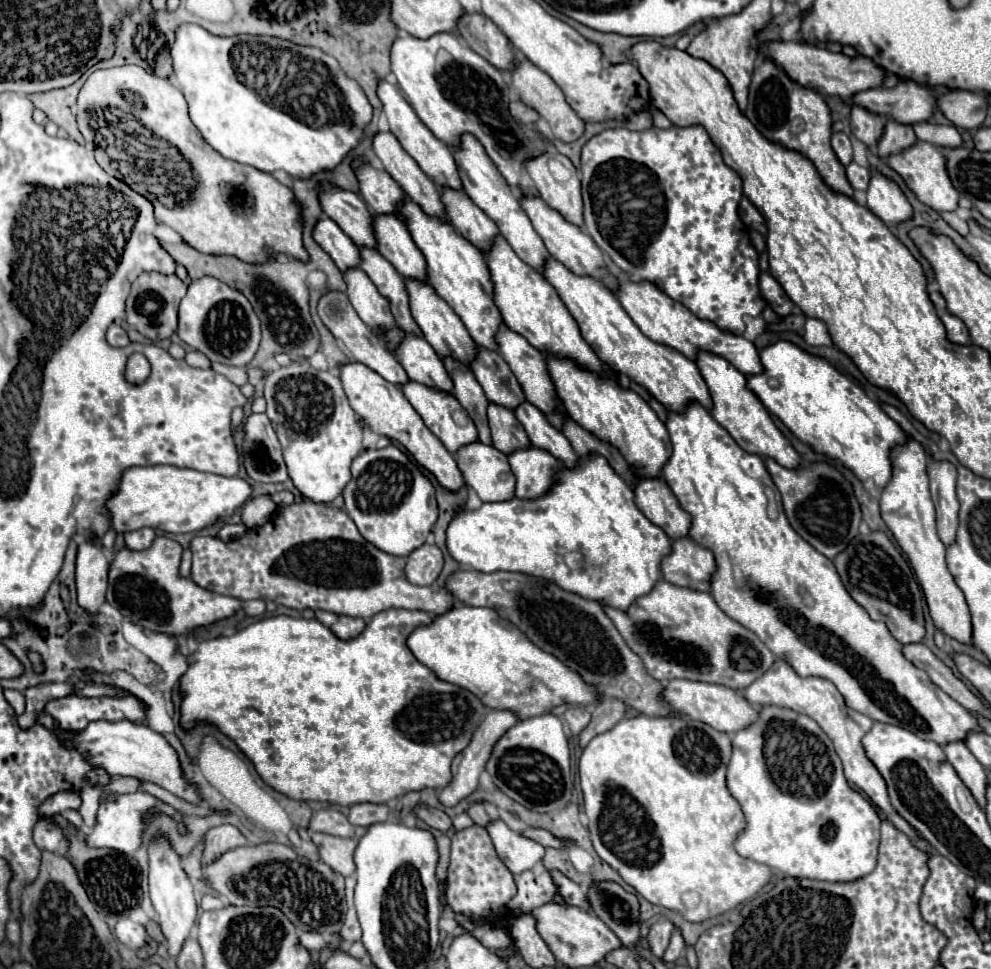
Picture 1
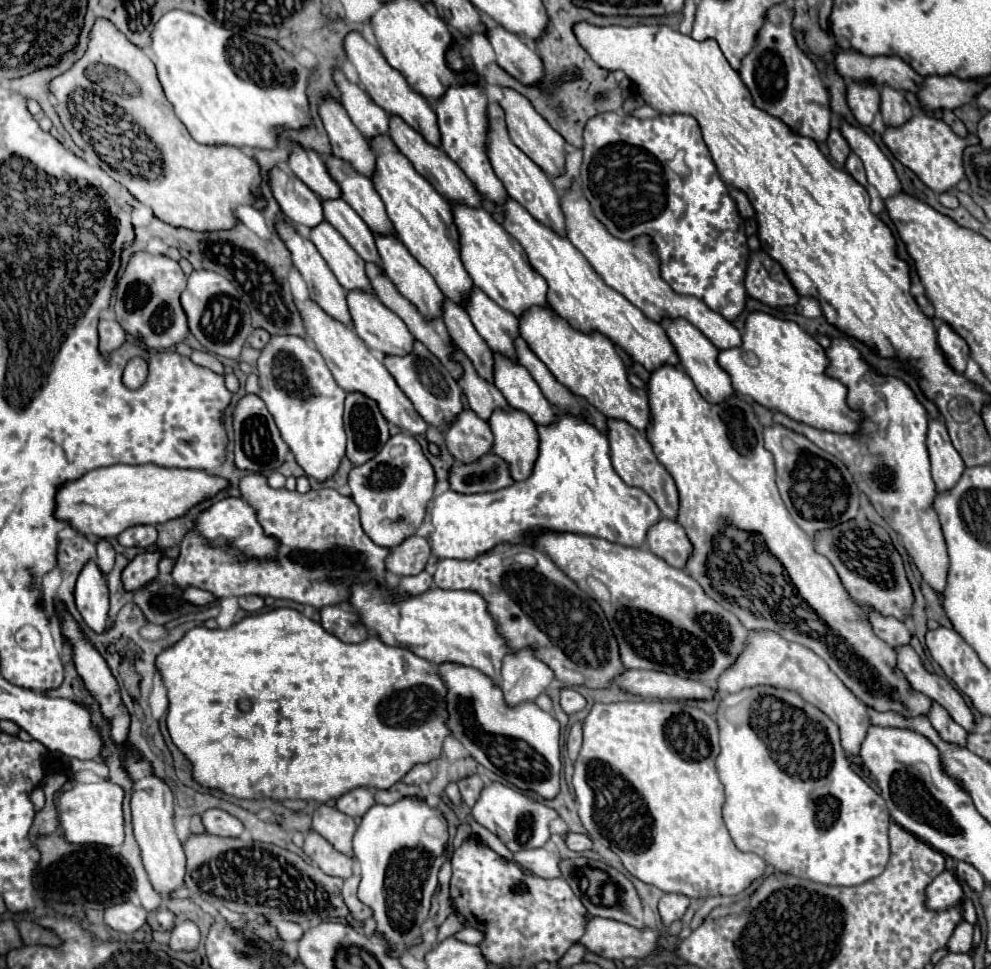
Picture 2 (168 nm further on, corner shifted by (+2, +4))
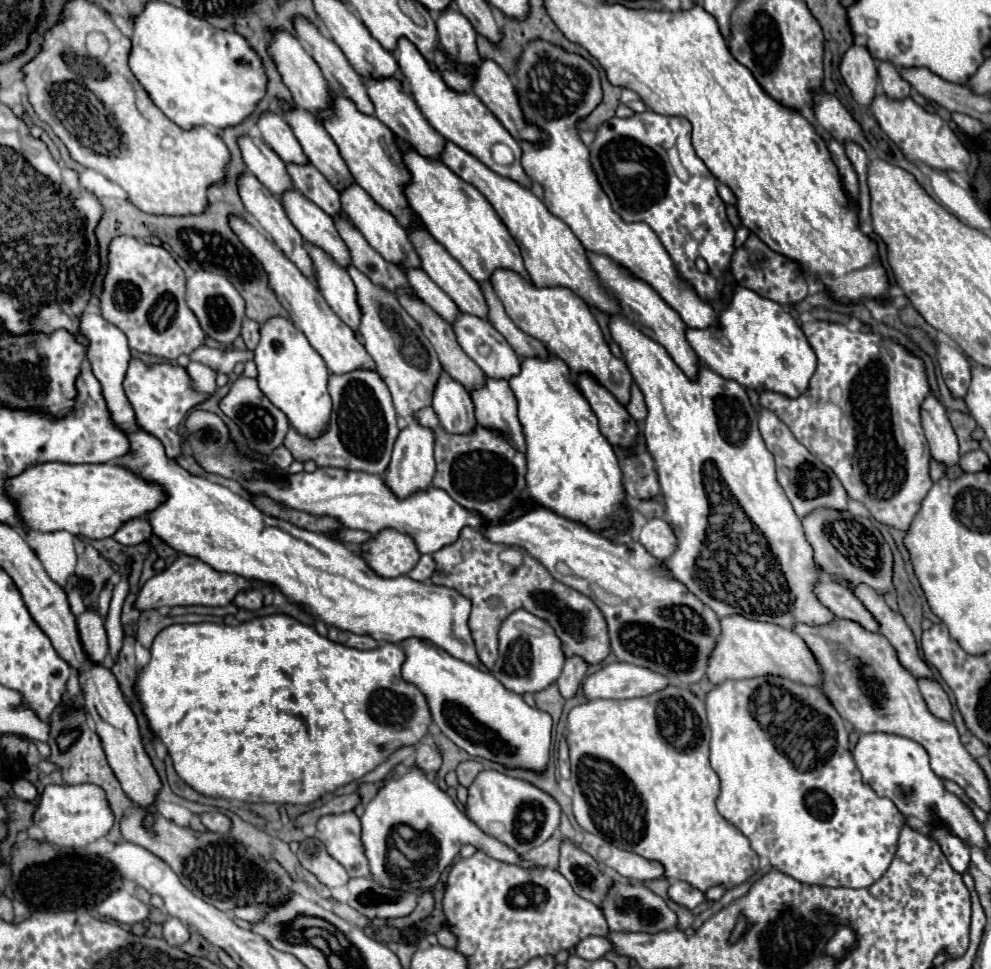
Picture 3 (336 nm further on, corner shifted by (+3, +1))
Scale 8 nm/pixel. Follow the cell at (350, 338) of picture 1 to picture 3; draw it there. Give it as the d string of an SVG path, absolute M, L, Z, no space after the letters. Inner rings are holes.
M246 174L246 176L242 176L240 180L238 180L238 188L240 188L240 198L242 198L242 202L244 202L244 208L256 218L256 222L266 230L266 234L270 234L272 236L272 240L274 240L274 244L284 252L284 256L288 258L288 260L292 260L296 266L298 266L298 270L306 276L306 278L310 278L312 282L316 282L318 278L316 278L316 272L314 272L314 262L310 260L310 254L308 254L308 250L306 250L306 246L304 246L304 238L300 236L300 232L294 228L294 224L290 222L290 218L286 216L286 210L282 208L282 202L276 198L276 196L272 196L254 176L250 176L250 174Z

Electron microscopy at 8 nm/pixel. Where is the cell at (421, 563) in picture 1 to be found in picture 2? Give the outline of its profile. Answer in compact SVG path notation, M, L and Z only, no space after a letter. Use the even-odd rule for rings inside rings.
M411 535L397 547L389 549L389 555L385 557L385 569L397 577L415 575L425 569L429 555L431 555L429 541L425 537Z

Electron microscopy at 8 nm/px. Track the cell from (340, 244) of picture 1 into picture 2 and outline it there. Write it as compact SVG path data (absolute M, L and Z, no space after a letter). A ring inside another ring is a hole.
M273 167L269 171L269 187L281 211L293 223L315 227L319 225L319 221L323 221L323 209L319 205L319 197L289 169Z

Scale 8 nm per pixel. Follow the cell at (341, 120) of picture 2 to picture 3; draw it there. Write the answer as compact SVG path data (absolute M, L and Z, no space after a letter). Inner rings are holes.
M276 30L274 32L274 42L270 46L270 54L274 58L274 64L276 64L276 70L282 74L282 80L284 84L290 88L292 96L294 96L294 102L310 112L320 124L322 124L322 116L318 116L318 108L330 108L330 100L326 100L326 92L330 92L318 64L314 62L312 56L308 56L302 46L298 44L298 40L294 36L290 36L288 32L284 30Z

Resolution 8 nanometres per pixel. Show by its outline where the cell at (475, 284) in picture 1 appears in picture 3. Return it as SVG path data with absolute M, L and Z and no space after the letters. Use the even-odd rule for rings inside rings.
M332 92L332 96L334 96L334 108L324 114L324 118L326 118L324 128L332 136L336 146L340 148L340 154L342 154L344 162L348 164L354 180L358 180L358 184L362 184L362 188L366 188L366 192L370 192L370 198L380 208L386 208L386 212L390 212L398 220L398 224L402 224L402 228L412 232L412 222L416 220L416 214L410 208L410 204L406 204L406 184L410 184L410 172L406 172L406 168L402 168L402 152L398 152L398 144L394 144L392 130L386 128L376 116L366 116L366 114L358 112L354 102L350 102L348 98L340 98L340 96L336 96L336 92Z

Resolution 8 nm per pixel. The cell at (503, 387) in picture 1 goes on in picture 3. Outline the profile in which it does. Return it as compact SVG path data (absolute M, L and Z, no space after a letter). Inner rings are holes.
M408 270L406 272L408 282L412 284L414 292L418 294L418 298L428 304L430 308L434 308L434 312L438 312L438 316L442 316L442 320L446 320L450 324L450 320L454 320L454 312L458 312L458 306L450 300L448 294L444 294L430 278L424 270Z

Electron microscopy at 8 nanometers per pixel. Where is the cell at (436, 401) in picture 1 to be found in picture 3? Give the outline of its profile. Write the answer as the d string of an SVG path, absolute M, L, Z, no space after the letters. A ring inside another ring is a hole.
M354 266L348 268L350 278L358 290L358 302L362 308L360 334L368 354L374 358L378 374L390 388L394 406L400 416L412 416L414 412L430 406L430 392L434 392L434 380L438 380L440 360L432 344L422 336L418 322L400 306L398 298L388 290L372 284L362 272Z

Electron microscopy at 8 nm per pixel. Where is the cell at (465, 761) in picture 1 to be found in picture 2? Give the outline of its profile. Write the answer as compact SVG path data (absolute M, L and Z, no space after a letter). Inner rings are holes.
M525 647L503 657L501 689L509 705L533 701L553 679L553 669L535 655L533 647Z

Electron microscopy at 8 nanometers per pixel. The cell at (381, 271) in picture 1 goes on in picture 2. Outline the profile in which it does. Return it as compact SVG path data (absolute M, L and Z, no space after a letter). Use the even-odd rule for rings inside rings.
M321 199L325 219L347 239L347 243L365 259L379 263L375 257L375 241L371 241L371 229L343 199Z

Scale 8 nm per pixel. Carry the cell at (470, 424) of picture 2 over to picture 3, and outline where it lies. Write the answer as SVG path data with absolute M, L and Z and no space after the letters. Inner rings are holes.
M446 372L440 376L434 390L432 408L440 420L440 426L450 434L470 434L478 424L474 420L474 402L470 400L470 394Z

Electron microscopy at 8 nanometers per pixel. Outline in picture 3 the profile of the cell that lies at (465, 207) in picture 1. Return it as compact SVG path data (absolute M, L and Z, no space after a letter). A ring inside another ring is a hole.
M386 78L386 80L368 80L366 82L368 88L368 96L376 106L376 116L378 120L382 120L382 124L386 124L394 136L402 136L402 140L410 140L410 144L414 144L414 148L418 148L418 152L422 152L422 156L430 156L430 160L440 160L442 156L442 148L446 146L446 138L440 136L430 124L428 120L422 116L422 112L418 110L414 98L406 92L402 92L402 84L398 78Z

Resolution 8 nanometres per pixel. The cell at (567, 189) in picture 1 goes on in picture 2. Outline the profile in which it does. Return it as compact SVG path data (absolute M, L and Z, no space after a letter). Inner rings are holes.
M501 87L501 91L503 91L503 99L499 101L499 105L505 111L505 121L511 141L519 149L523 149L523 153L527 153L527 157L531 157L551 179L561 175L565 171L565 139L533 109L527 97L523 97L521 93L509 87Z

